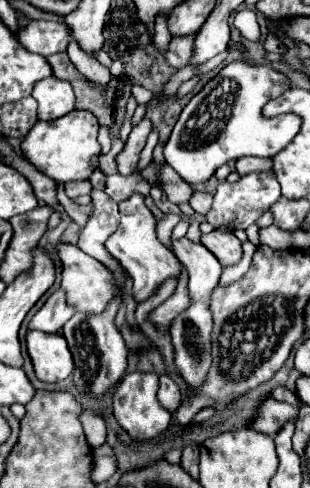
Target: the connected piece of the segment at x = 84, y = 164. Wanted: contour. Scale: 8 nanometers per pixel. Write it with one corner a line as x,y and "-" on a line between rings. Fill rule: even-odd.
72,110
66,116
48,122
38,120
22,140
22,154
30,164
34,164
54,182
64,184
68,180
88,180
92,170
98,166
100,156
100,144
96,140
98,128
100,124
96,116
86,110

